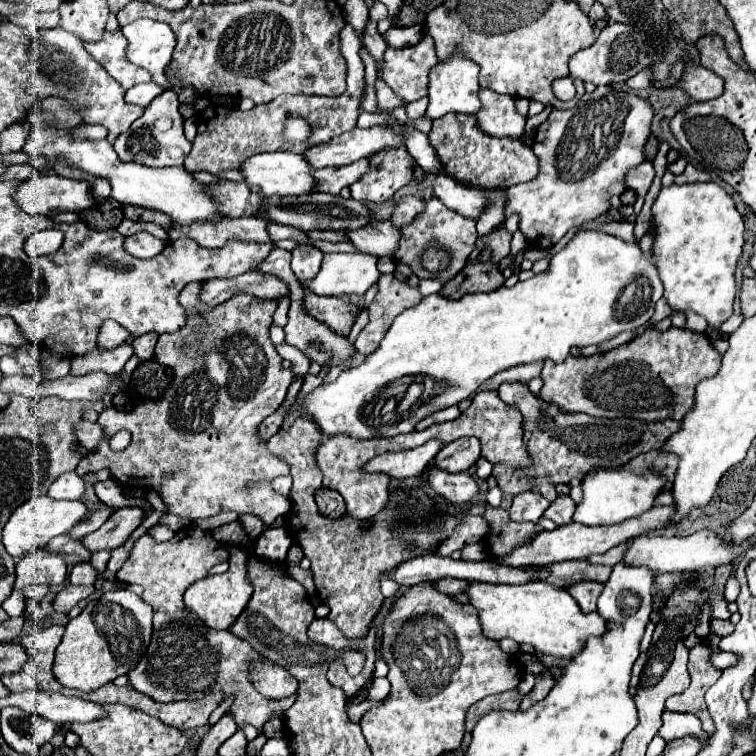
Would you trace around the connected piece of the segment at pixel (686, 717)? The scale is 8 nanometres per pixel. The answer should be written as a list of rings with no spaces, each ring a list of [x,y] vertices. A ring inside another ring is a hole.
[[[663,713],[663,725],[659,729],[659,735],[665,741],[673,741],[679,737],[697,737],[701,741],[709,739],[709,735],[701,729],[701,721],[695,715],[689,713]]]

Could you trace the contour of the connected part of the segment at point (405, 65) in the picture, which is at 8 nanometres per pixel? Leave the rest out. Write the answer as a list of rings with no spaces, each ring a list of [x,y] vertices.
[[[427,33],[421,35],[419,43],[403,49],[387,49],[383,53],[381,79],[403,97],[407,103],[427,95],[429,69],[437,65],[435,43]]]

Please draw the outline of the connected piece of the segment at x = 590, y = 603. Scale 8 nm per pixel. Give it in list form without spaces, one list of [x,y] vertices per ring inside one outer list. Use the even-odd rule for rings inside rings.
[[[579,581],[575,585],[571,585],[567,591],[575,597],[575,601],[579,603],[583,613],[593,613],[597,609],[597,599],[601,595],[603,585],[595,583],[595,581]]]

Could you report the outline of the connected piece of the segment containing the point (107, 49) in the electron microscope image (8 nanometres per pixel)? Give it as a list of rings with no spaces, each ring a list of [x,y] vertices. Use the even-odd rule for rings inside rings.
[[[105,31],[101,41],[85,43],[85,49],[107,69],[111,77],[115,77],[123,85],[123,89],[129,89],[137,83],[149,83],[153,79],[147,69],[141,69],[125,59],[127,41],[121,31]]]

